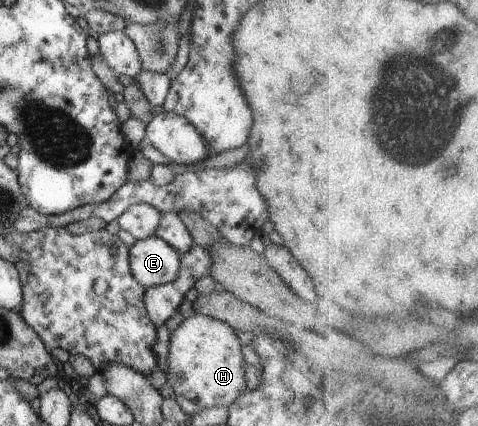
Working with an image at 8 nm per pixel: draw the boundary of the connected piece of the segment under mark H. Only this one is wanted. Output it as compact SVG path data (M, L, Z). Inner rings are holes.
M196 314L183 320L170 335L167 364L164 371L167 384L175 393L200 407L228 408L247 390L245 361L237 331L226 322L207 315Z

